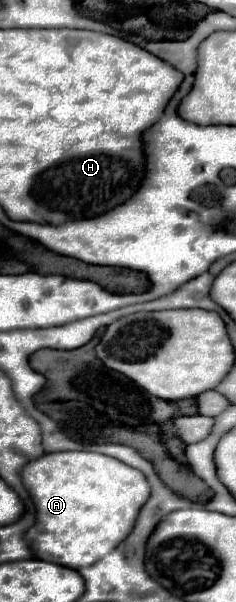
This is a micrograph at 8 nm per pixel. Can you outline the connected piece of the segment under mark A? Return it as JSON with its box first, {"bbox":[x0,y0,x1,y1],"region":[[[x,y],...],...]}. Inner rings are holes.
{"bbox":[19,451,151,569],"region":[[[91,451],[45,453],[39,459],[33,459],[31,463],[23,465],[23,471],[19,475],[35,503],[33,533],[27,533],[31,551],[35,551],[35,557],[43,561],[51,561],[71,569],[93,565],[103,555],[111,553],[111,549],[115,549],[131,533],[135,517],[139,515],[141,505],[151,493],[151,487],[143,473],[121,463],[119,459]]]}

